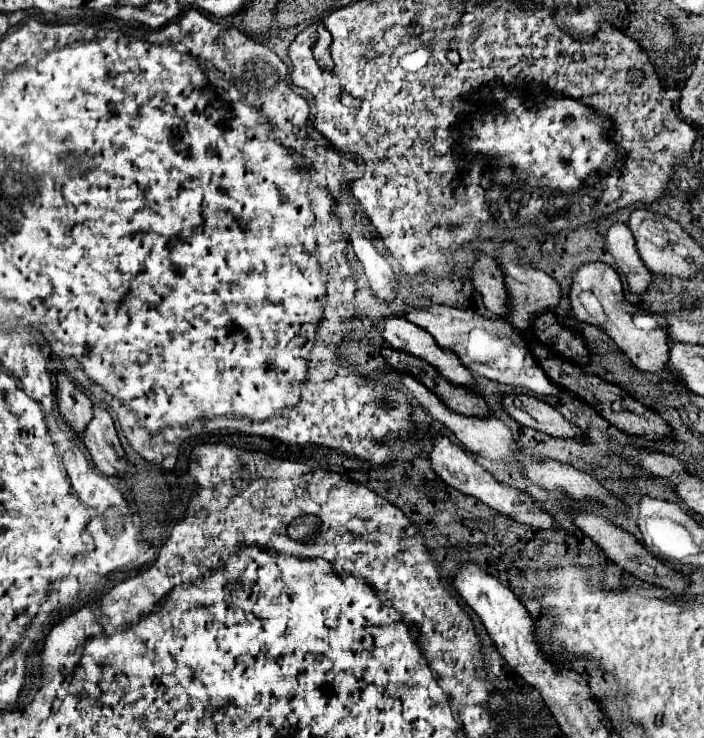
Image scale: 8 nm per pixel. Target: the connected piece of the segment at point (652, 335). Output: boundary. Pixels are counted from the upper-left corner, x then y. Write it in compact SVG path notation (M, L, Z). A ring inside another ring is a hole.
M605 263L579 265L573 275L569 303L571 303L573 313L569 313L567 317L601 327L617 343L617 347L623 349L623 353L635 363L635 367L639 367L643 371L659 373L665 379L677 383L675 377L671 377L671 373L667 373L663 369L663 361L667 361L667 339L669 339L665 333L665 327L659 325L657 329L651 329L651 331L643 331L643 329L635 327L631 317L633 317L633 313L637 313L637 307L633 307L629 301L625 301L621 279L613 267L609 267Z

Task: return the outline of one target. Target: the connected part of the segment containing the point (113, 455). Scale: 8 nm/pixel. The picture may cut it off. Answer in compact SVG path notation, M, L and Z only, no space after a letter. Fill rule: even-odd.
M93 407L93 419L85 429L83 443L101 473L121 475L125 471L125 453L113 427L113 419L103 407Z

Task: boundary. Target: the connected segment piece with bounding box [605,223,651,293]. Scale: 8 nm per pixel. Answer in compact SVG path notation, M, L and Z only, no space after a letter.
M613 223L605 233L605 249L613 255L617 267L625 273L631 291L643 293L651 283L651 271L637 257L633 233L625 223Z

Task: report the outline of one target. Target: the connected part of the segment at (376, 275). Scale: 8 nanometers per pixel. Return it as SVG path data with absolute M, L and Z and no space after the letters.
M353 231L349 235L351 247L359 259L359 263L363 265L363 271L369 279L371 289L375 291L377 297L381 299L393 299L395 291L397 291L397 279L395 273L389 265L389 261L373 247L373 241L369 237L365 237L359 231Z

